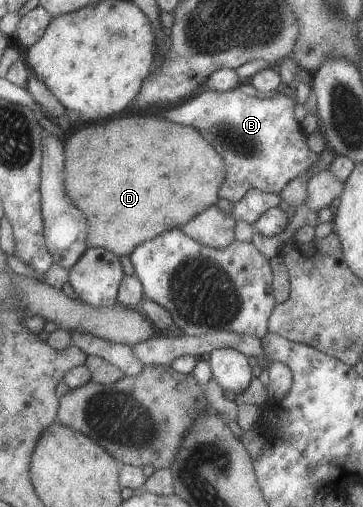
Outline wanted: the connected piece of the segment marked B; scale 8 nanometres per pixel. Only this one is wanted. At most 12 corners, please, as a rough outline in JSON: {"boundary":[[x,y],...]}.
{"boundary":[[202,91],[157,115],[223,161],[219,199],[279,194],[318,161],[278,93]]}

